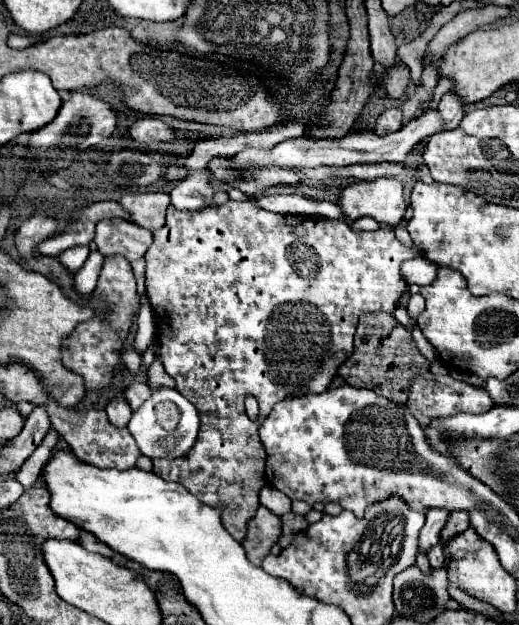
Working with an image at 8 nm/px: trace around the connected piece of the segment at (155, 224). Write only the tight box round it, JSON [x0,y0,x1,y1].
[118,193,170,231]

